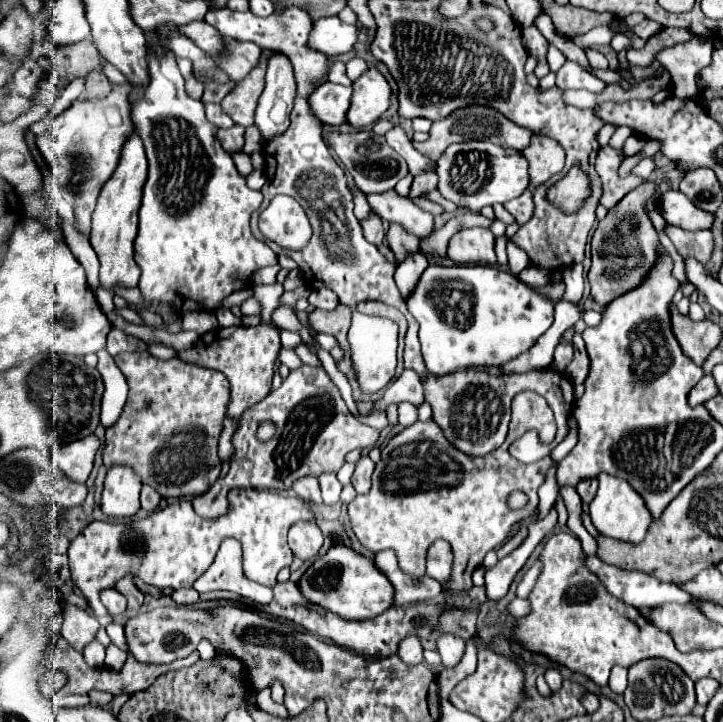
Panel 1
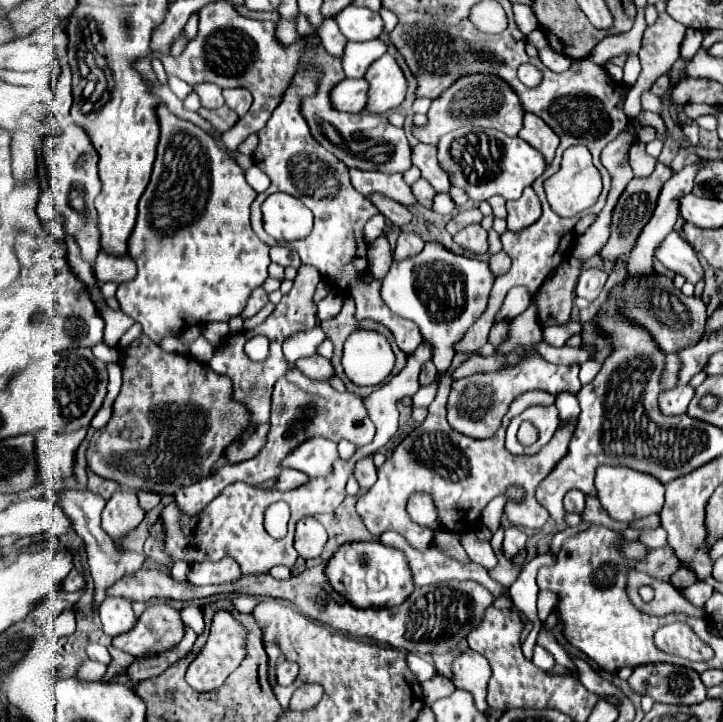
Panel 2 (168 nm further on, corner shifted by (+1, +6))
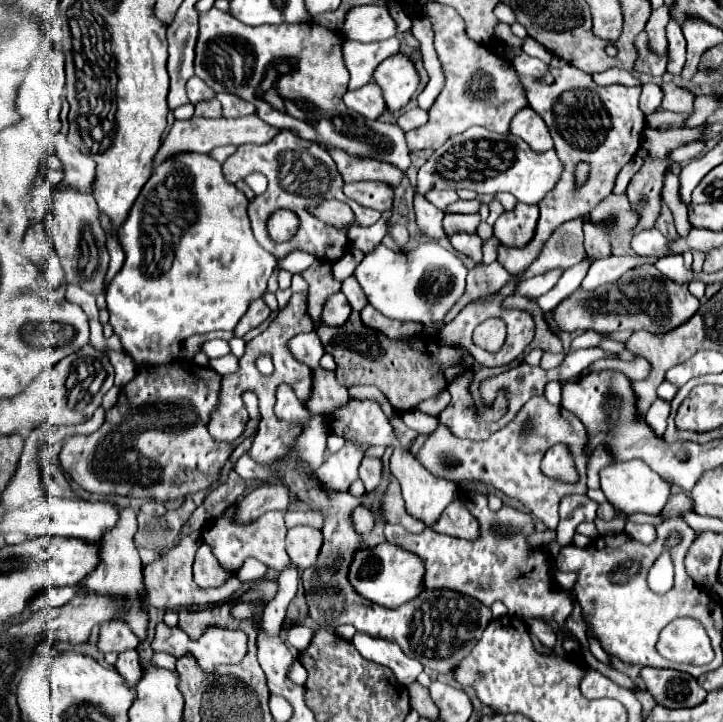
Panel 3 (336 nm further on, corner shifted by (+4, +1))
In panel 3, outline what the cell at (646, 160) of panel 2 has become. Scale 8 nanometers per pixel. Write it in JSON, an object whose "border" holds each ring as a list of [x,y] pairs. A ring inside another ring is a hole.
{"border":[[[645,129],[643,131],[643,147],[649,151],[649,157],[653,159],[665,159],[669,151],[677,149],[679,145],[685,145],[689,141],[695,141],[701,137],[701,129],[673,129],[673,131],[655,131]]]}

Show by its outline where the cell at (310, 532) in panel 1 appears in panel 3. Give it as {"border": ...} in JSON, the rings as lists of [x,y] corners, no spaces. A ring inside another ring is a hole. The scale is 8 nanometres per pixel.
{"border":[[[293,527],[287,533],[287,553],[299,571],[315,565],[323,545],[323,535],[313,527]]]}

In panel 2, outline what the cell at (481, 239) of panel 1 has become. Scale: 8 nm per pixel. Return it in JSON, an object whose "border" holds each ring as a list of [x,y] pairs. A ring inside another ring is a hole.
{"border":[[[470,224],[462,228],[456,236],[454,242],[460,244],[462,248],[474,252],[476,256],[484,256],[488,252],[488,232],[480,224]]]}

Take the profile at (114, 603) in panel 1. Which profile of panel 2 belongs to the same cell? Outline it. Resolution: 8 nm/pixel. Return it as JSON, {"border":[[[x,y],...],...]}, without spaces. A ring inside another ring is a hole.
{"border":[[[106,598],[100,604],[100,622],[102,622],[102,630],[106,636],[114,638],[120,636],[124,632],[128,632],[130,628],[134,628],[136,624],[136,614],[132,612],[132,604],[130,600],[122,600],[122,598]]]}

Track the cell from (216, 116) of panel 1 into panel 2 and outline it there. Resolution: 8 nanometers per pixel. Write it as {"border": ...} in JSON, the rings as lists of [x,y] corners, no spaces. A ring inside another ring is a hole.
{"border":[[[200,84],[198,88],[194,88],[194,92],[200,96],[200,102],[204,108],[220,108],[224,104],[224,98],[222,98],[222,88],[214,86],[214,84]]]}

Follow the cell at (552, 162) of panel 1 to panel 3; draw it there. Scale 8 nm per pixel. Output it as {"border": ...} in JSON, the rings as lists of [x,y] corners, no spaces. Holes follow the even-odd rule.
{"border":[[[529,107],[521,109],[513,121],[511,121],[511,133],[515,137],[521,137],[535,153],[545,153],[553,149],[553,139],[549,135],[547,125],[543,119]]]}

